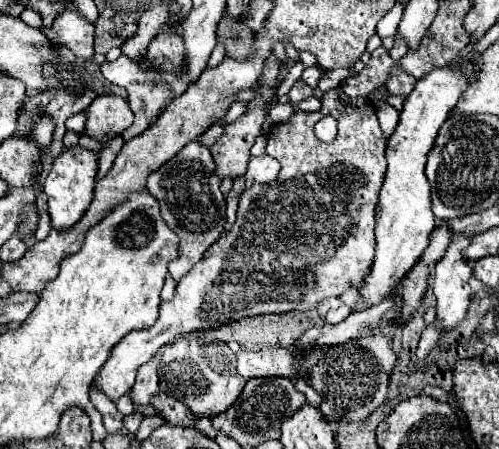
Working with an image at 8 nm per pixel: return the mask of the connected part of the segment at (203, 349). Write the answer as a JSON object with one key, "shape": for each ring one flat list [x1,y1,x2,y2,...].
{"shape":[[184,337,162,349,160,389,178,401,184,401,194,415,214,417,224,413,240,397,244,385,246,379,236,373,236,355,222,341,204,343,204,339]]}

